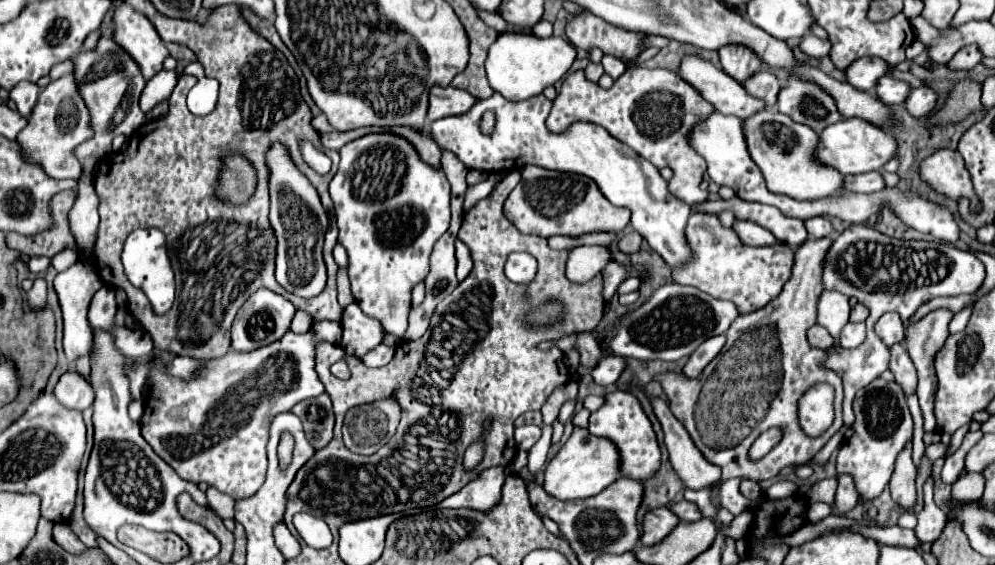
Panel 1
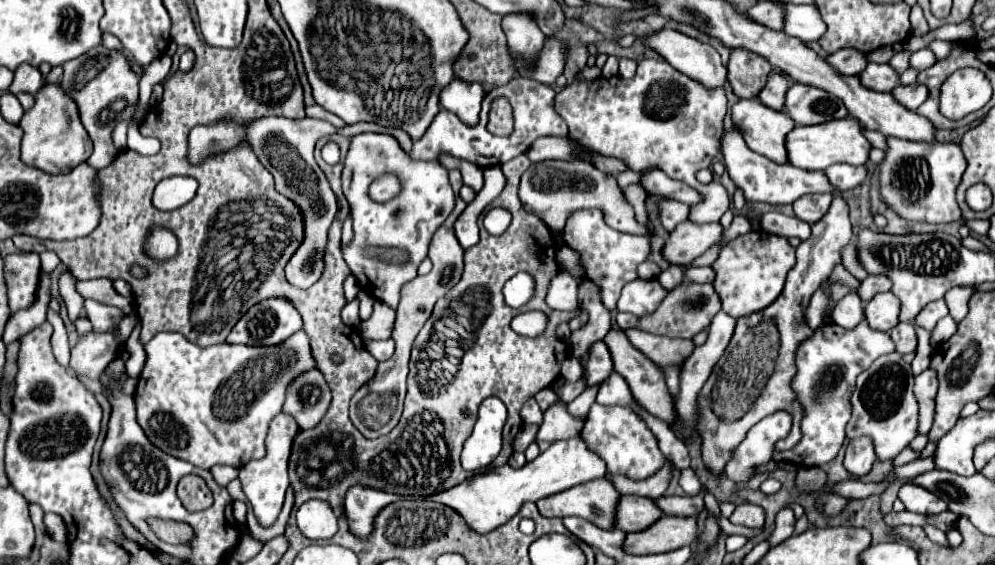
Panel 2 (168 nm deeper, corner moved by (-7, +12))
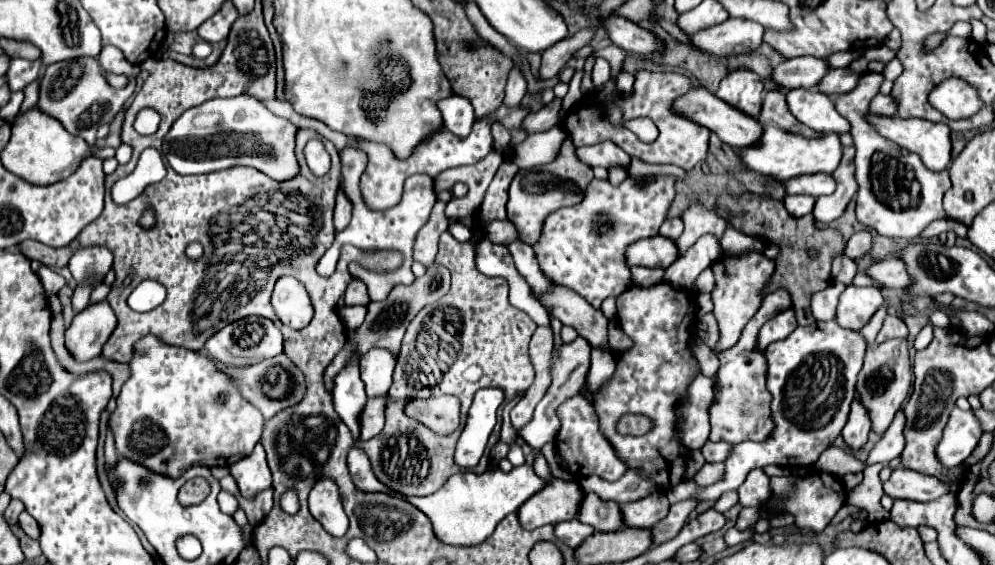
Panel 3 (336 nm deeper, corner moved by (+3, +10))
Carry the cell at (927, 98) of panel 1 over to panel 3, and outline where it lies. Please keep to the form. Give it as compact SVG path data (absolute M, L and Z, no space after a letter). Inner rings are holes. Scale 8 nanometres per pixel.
M876 95L870 103L870 113L880 117L894 117L896 113L896 101L888 95Z

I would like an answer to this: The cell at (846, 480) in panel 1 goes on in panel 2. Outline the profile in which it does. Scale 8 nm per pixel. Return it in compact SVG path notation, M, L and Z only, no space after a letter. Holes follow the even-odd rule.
M858 437L848 443L844 467L854 479L860 479L866 473L870 473L874 461L876 461L876 453L874 453L874 445L868 437Z

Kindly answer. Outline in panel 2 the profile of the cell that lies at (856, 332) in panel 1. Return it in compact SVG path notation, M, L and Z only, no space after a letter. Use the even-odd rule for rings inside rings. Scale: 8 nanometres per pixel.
M856 293L846 295L832 311L832 321L844 329L856 327L864 319L864 303Z

